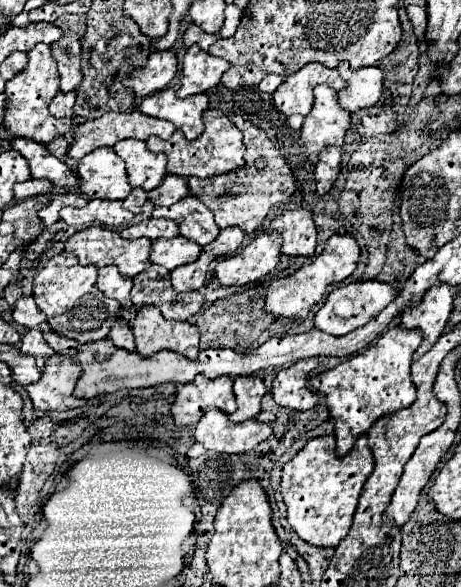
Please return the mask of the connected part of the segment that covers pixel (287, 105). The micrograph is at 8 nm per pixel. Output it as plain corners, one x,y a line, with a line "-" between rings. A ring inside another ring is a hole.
309,63
301,71
289,75
285,83
273,93
275,107
283,115
307,115
313,107
313,89
319,83
327,83
337,91
345,87
345,81
339,77
337,69
329,69
321,63

